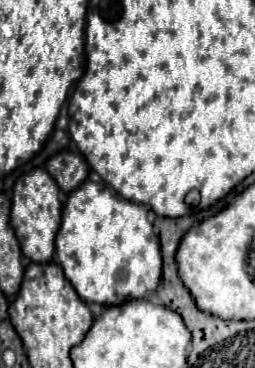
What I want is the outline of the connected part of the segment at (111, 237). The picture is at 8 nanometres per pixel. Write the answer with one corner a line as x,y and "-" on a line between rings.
85,180
77,190
69,192
65,198
61,212
61,226
55,238
55,256
67,280
77,290
77,294
85,302
97,302
101,306
113,306
125,300
149,298
149,294
157,290
163,272
159,238
153,232
151,222
147,220
145,206
125,200
117,196
113,188
105,184
97,184
93,180

